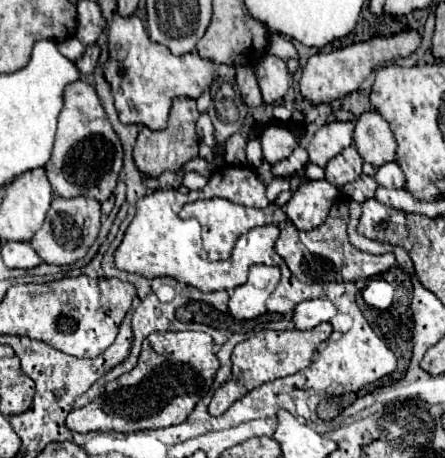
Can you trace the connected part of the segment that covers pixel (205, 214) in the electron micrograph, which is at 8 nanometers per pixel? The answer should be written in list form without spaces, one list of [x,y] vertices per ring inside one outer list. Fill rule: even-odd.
[[[209,198],[209,200],[197,200],[191,204],[185,204],[183,210],[179,212],[179,218],[181,220],[187,220],[187,218],[199,220],[199,224],[203,228],[203,250],[201,250],[203,258],[225,260],[231,256],[231,250],[233,250],[237,238],[241,236],[241,210],[243,210],[243,224],[247,222],[247,228],[253,228],[253,208],[233,204],[225,198]],[[245,212],[247,212],[247,220],[245,220]]]

